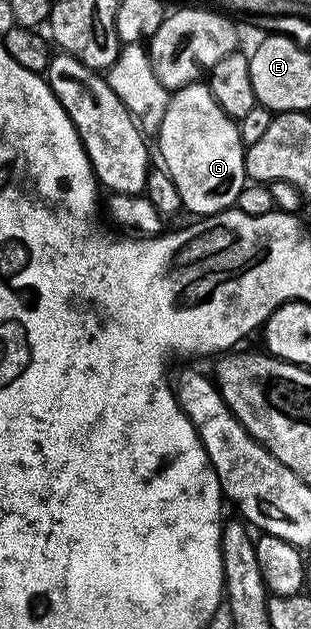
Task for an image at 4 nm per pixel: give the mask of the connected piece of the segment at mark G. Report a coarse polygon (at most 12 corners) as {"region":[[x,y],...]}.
{"region":[[206,82],[170,93],[162,167],[192,217],[249,180],[237,121]]}

